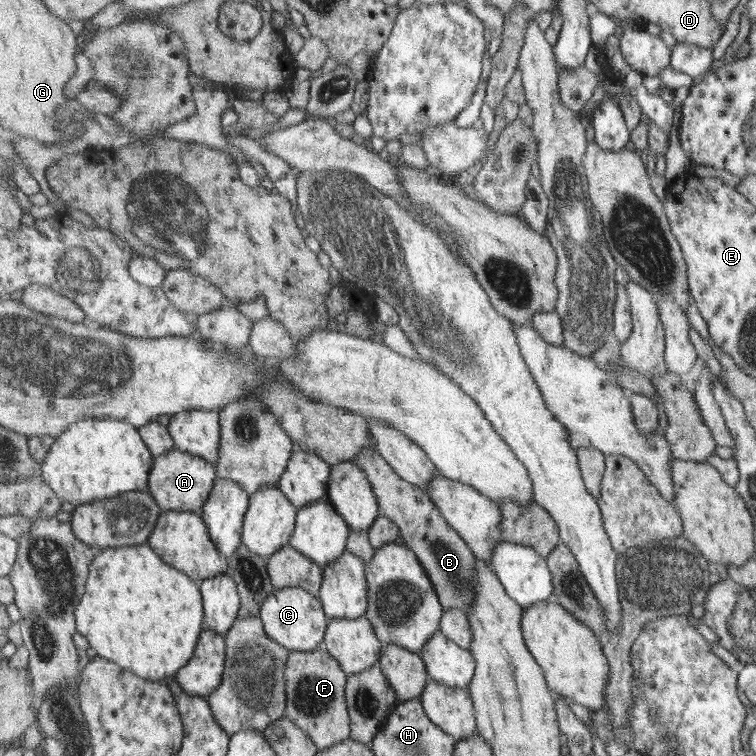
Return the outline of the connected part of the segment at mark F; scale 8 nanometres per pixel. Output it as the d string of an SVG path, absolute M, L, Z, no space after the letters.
M325 648L292 651L286 665L286 712L315 742L319 751L351 739L351 719L346 701L348 674Z

